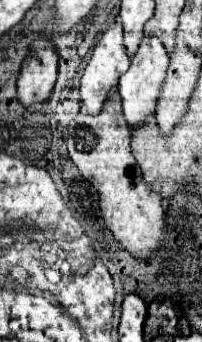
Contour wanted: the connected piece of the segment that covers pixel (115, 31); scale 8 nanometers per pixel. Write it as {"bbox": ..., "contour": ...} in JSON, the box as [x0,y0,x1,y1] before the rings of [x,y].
{"bbox":[80,24,130,114],"contour":[[[110,24],[92,50],[80,80],[80,96],[84,110],[98,114],[108,90],[118,86],[118,78],[130,66],[130,56],[122,44],[122,24]]]}

